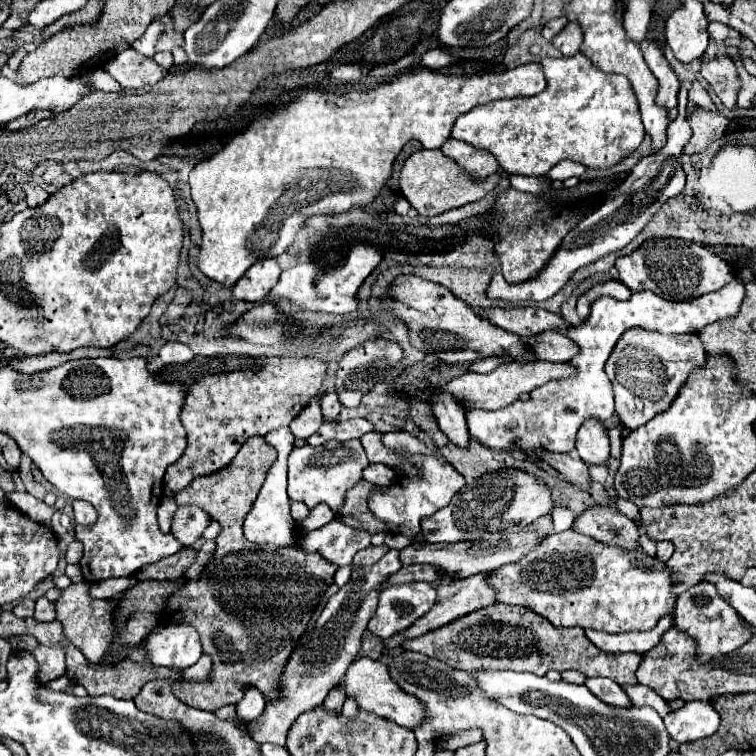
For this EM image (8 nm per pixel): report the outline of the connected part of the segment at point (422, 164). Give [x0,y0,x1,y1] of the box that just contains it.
[400,149,500,217]

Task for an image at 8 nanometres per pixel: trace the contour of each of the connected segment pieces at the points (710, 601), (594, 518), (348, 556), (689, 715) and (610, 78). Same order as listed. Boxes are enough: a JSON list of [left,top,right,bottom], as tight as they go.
[[674,581,752,663],[572,505,638,549],[298,519,370,567],[664,701,720,743],[452,53,644,175]]

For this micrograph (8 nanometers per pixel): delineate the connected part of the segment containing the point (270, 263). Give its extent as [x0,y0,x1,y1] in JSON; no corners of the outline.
[232,257,280,301]

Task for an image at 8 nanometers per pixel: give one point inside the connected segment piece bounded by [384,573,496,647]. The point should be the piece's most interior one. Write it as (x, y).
(456, 597)

